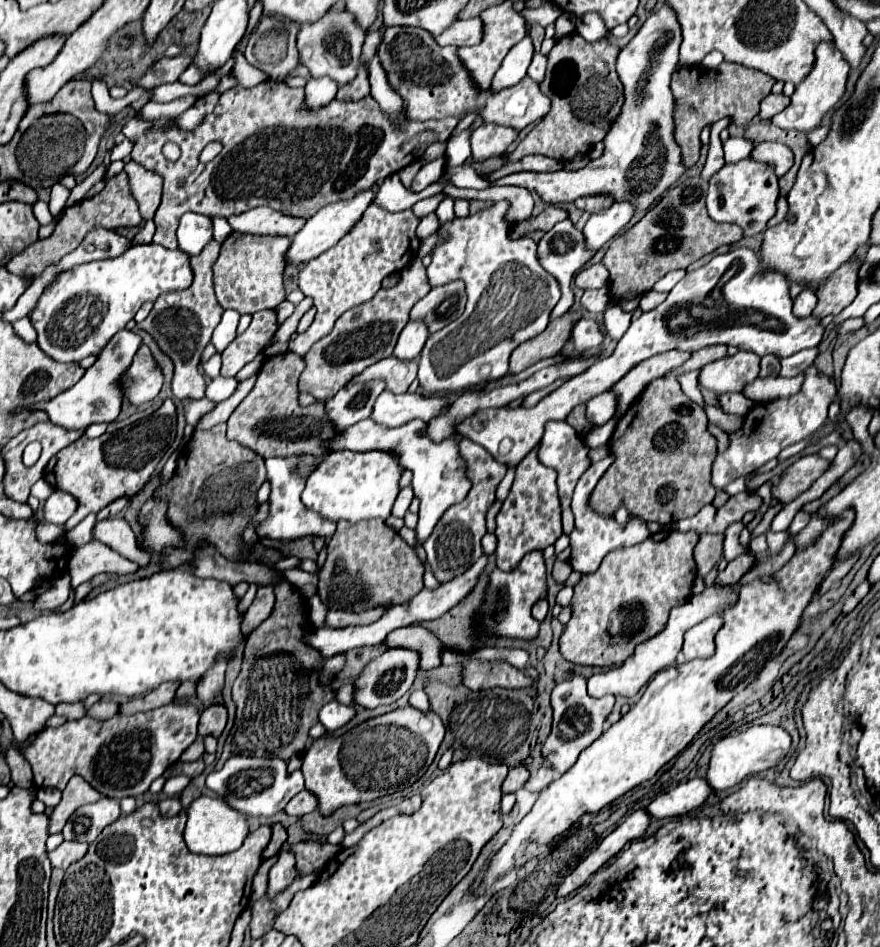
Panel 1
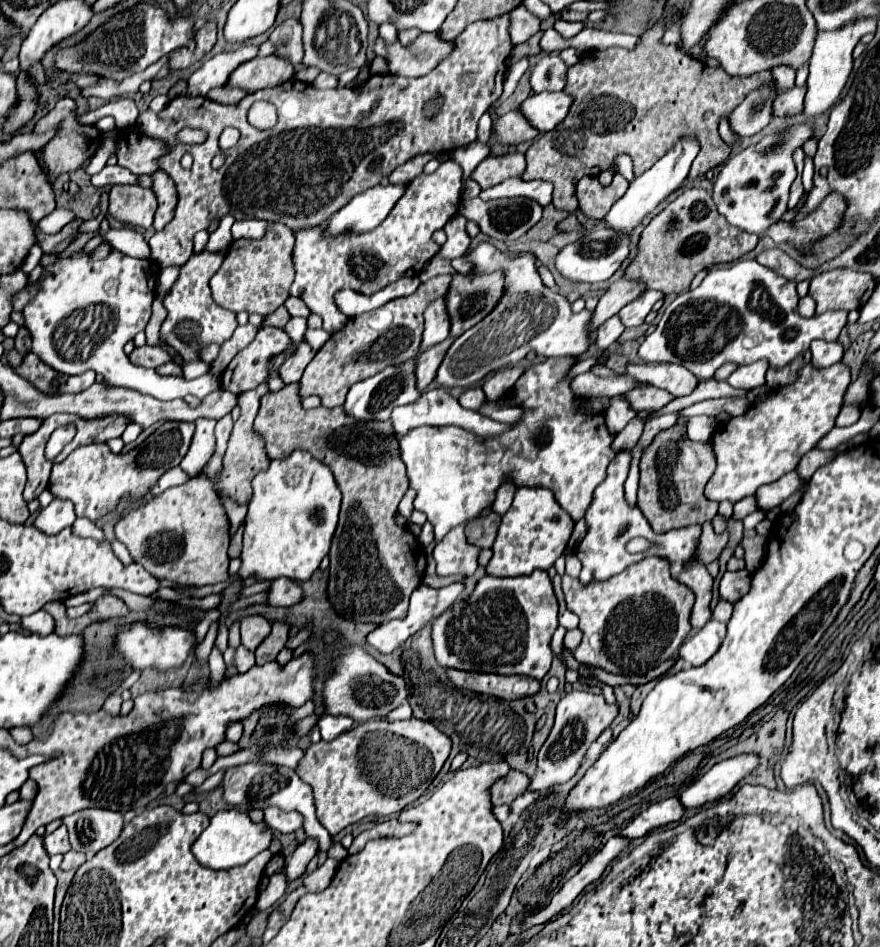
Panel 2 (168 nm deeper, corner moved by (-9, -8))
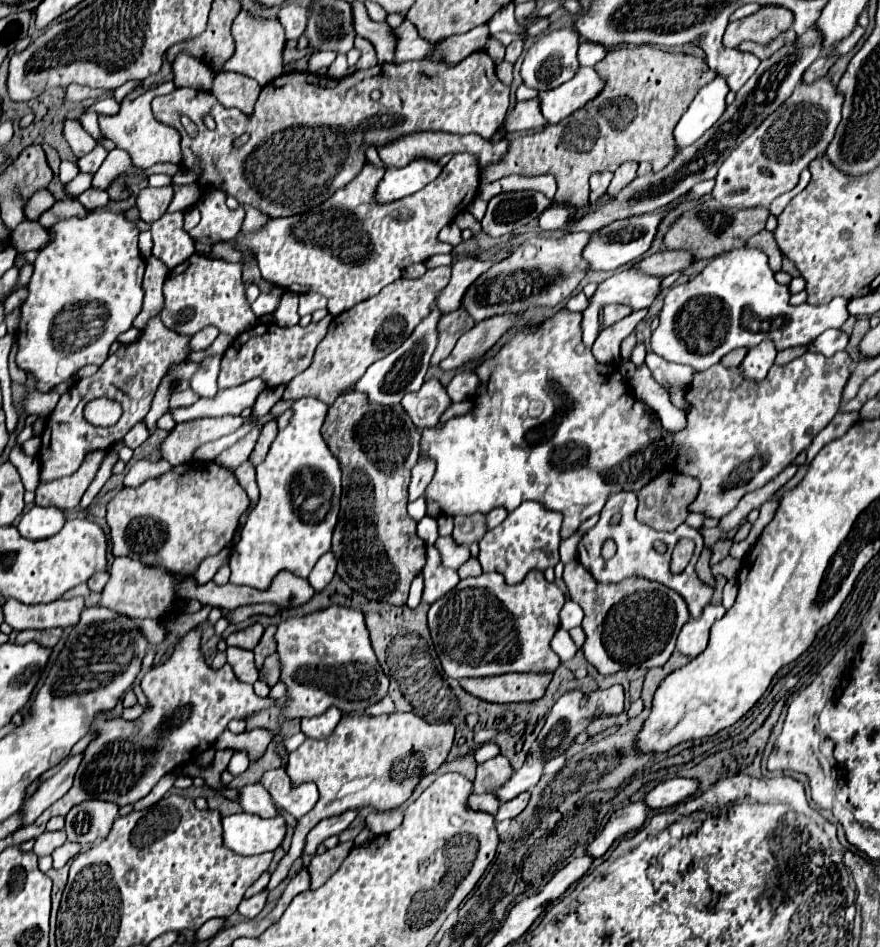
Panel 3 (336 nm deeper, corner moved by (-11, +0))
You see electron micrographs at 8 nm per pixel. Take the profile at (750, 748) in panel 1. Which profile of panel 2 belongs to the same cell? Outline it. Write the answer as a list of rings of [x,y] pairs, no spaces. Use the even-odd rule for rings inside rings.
[[[757,752],[749,754],[737,754],[733,758],[727,758],[719,764],[715,764],[701,780],[693,782],[679,800],[687,808],[699,808],[709,802],[715,802],[723,796],[727,796],[741,780],[743,776],[749,776],[753,770],[757,770],[761,756]]]

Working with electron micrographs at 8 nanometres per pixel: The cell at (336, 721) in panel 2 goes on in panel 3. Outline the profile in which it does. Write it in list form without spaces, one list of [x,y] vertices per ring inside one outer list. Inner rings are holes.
[[[329,708],[325,714],[301,720],[301,732],[307,738],[325,738],[337,726],[339,718],[341,718],[341,710]]]

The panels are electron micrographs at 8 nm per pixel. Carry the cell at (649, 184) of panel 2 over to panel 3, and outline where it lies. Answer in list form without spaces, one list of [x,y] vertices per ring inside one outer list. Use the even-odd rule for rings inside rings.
[[[723,74],[715,76],[707,86],[703,86],[697,92],[689,110],[681,116],[681,120],[675,128],[677,150],[693,144],[713,126],[713,122],[717,122],[721,118],[721,114],[727,108],[727,104],[725,104],[727,94],[729,94],[729,84]]]

